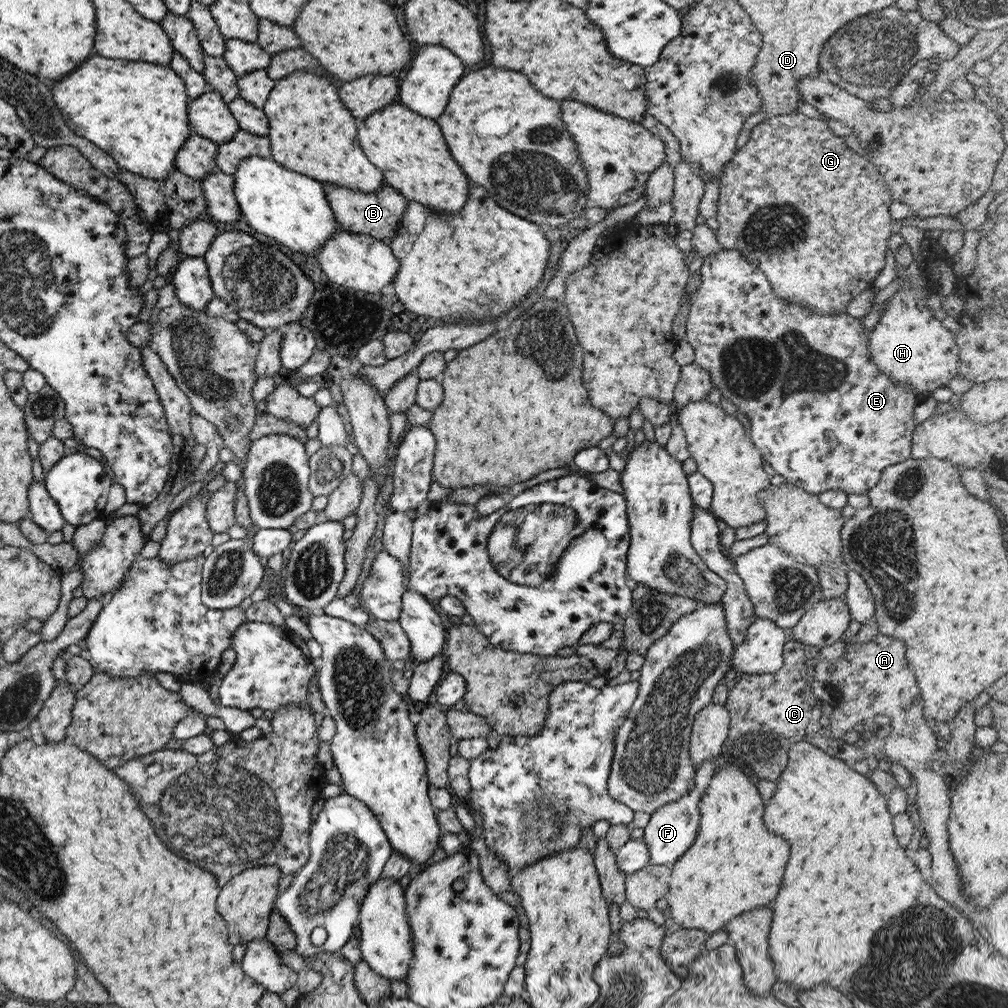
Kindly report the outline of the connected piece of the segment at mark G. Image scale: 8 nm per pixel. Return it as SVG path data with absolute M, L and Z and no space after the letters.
M798 113L769 117L753 126L749 131L746 144L732 155L731 160L727 162L722 170L718 189L717 214L715 214L714 218L719 228L715 231L714 237L721 245L721 248L729 251L739 251L741 256L748 258L749 262L758 266L779 298L809 307L820 315L843 312L846 302L849 302L851 298L872 286L871 282L879 274L883 264L885 264L887 242L891 237L895 237L895 233L899 229L906 226L914 226L923 231L927 231L929 228L931 230L940 229L941 231L961 231L962 234L967 231L963 229L962 223L953 216L936 216L925 218L924 221L918 217L914 219L898 219L901 221L901 224L898 224L897 220L891 220L888 210L894 203L889 191L886 189L886 184L880 179L880 174L870 164L870 160L855 154L855 152L847 148L841 137L832 135L825 121L807 118L807 116Z

